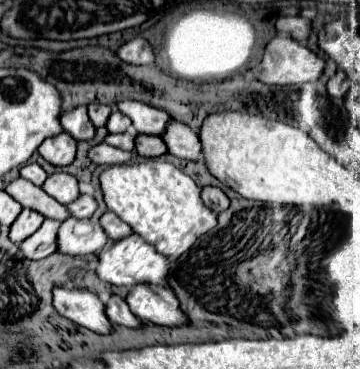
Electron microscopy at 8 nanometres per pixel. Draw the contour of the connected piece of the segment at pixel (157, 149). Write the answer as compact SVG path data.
M150 135L136 137L136 151L142 157L160 157L160 155L168 153L166 143L160 137L150 137Z

